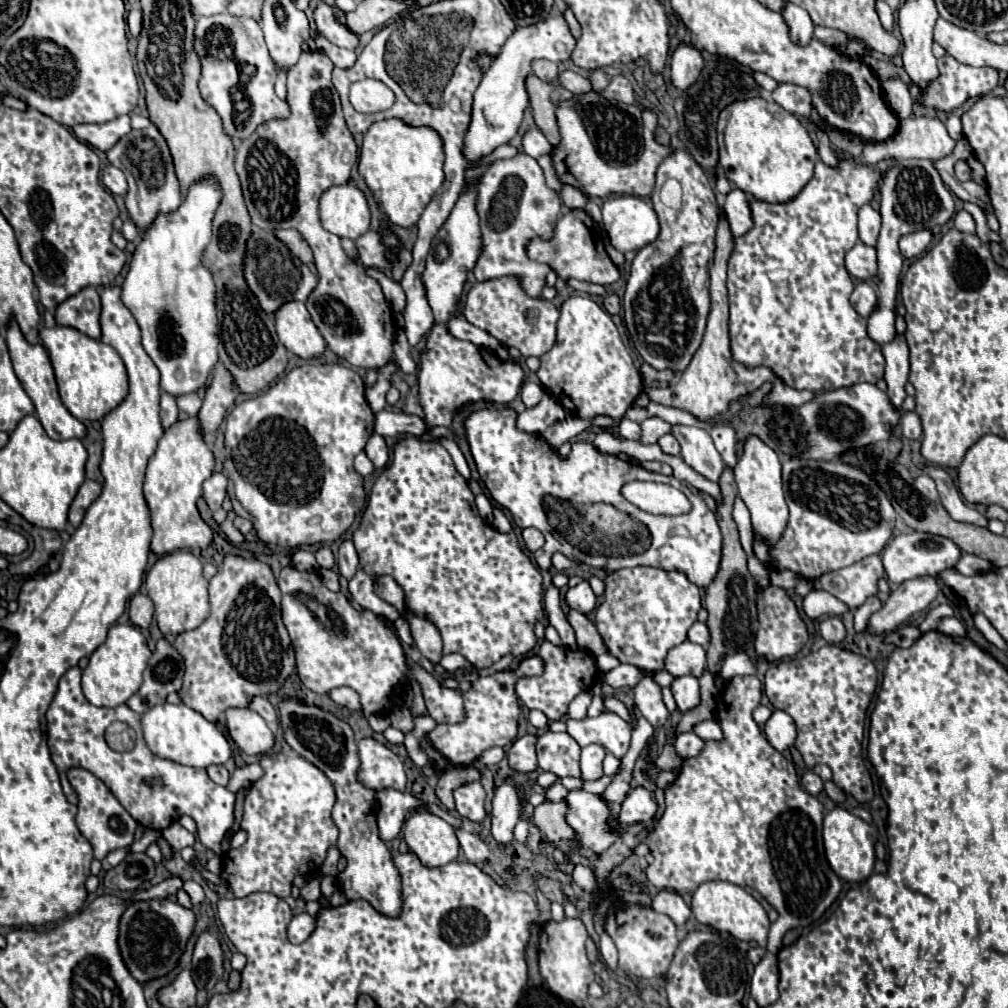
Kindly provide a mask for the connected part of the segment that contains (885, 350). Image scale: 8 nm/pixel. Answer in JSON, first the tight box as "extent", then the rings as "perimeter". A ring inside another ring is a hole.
{"extent":[882,334,910,410],"perimeter":[[[898,334],[892,342],[882,346],[882,354],[886,358],[886,372],[884,372],[884,380],[888,382],[886,392],[892,404],[900,410],[900,404],[906,398],[904,384],[908,382],[908,374],[910,374],[910,350],[906,338]]]}

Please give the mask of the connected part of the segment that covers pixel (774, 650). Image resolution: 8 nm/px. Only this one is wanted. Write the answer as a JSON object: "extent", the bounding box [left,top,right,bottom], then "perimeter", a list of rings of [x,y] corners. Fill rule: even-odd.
{"extent":[754,586,808,660],"perimeter":[[[768,586],[764,592],[758,594],[758,618],[760,618],[760,630],[756,634],[754,648],[760,660],[782,660],[794,656],[808,640],[806,626],[784,588]]]}

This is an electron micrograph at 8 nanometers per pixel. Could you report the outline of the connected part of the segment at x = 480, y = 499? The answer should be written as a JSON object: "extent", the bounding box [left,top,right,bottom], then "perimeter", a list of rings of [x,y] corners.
{"extent":[475,493,493,522],"perimeter":[[[484,493],[475,496],[476,506],[480,512],[480,516],[487,522],[493,522],[493,505]]]}

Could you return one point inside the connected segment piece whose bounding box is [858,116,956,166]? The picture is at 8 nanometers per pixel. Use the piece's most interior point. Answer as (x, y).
(926, 137)

